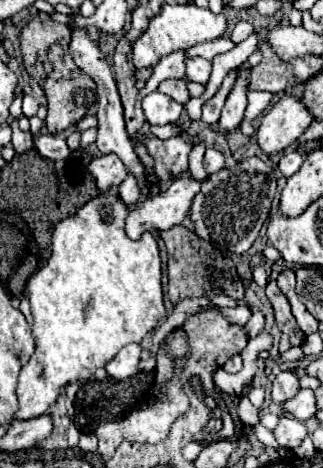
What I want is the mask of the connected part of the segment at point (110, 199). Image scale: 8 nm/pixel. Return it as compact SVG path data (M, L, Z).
M116 189L100 193L96 199L80 207L72 217L60 221L52 233L52 257L28 279L25 293L30 299L36 337L36 351L22 367L18 377L18 411L16 421L44 415L56 401L58 389L70 381L90 377L98 367L104 367L128 343L142 339L166 317L162 303L162 269L160 253L154 235L144 233L142 239L130 241L124 233L124 217L128 207L118 199Z

